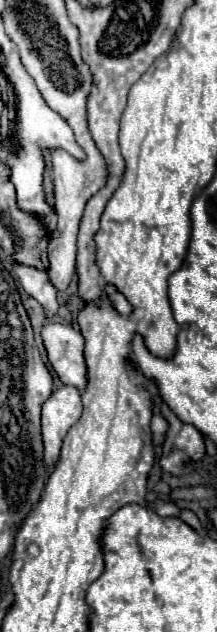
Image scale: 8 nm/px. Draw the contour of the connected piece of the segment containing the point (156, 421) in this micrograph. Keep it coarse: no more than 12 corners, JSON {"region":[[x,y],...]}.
{"region":[[161,414],[153,416],[151,430],[153,442],[163,442],[167,428],[167,420]]}

